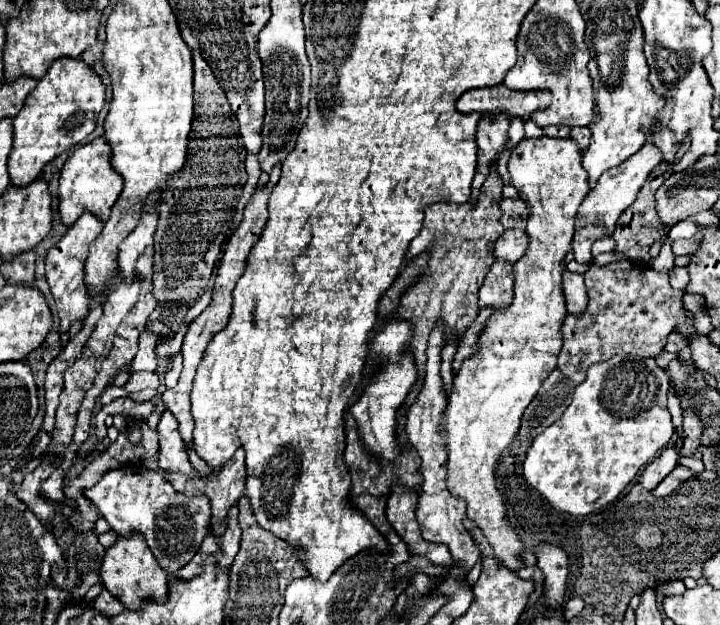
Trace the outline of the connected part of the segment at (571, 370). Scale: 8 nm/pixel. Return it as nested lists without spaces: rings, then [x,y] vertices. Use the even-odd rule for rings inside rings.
[[[622,260],[622,262],[612,262],[608,266],[596,266],[590,264],[590,268],[584,274],[586,288],[588,288],[588,310],[582,316],[572,316],[568,314],[562,326],[564,334],[564,346],[558,356],[558,368],[572,378],[576,384],[584,382],[586,370],[596,364],[612,358],[614,354],[632,354],[632,356],[642,356],[642,358],[656,358],[664,346],[666,338],[670,332],[674,332],[674,326],[682,320],[686,320],[686,310],[682,304],[682,290],[674,290],[668,282],[668,270],[652,270],[646,264]]]

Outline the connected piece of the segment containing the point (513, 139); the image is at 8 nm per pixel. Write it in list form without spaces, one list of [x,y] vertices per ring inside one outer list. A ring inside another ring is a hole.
[[[514,118],[510,122],[510,146],[518,146],[518,142],[524,138],[524,124],[520,118]]]

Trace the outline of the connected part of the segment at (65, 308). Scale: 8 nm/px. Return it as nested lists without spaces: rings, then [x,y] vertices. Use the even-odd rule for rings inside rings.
[[[84,214],[80,220],[76,220],[64,238],[48,252],[46,256],[46,280],[50,284],[50,292],[56,302],[56,310],[60,316],[60,332],[68,332],[70,324],[74,320],[84,320],[88,316],[88,290],[84,290],[84,262],[88,256],[88,246],[96,240],[96,236],[102,232],[102,222],[96,218],[96,214]]]

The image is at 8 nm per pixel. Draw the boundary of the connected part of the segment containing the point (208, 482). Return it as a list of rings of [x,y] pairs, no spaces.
[[[238,448],[230,462],[208,478],[188,478],[182,474],[166,474],[172,486],[188,496],[204,494],[210,500],[212,508],[212,532],[214,536],[222,536],[226,530],[228,512],[242,496],[246,496],[246,466],[244,466],[244,450]]]

